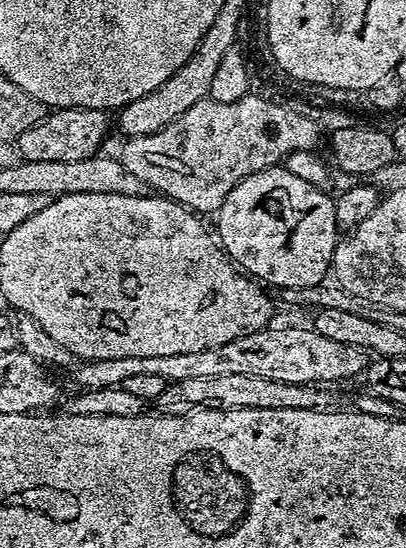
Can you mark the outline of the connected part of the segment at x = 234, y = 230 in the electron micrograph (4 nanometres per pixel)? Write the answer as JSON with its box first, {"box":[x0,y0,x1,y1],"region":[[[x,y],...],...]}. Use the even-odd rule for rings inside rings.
{"box":[215,167,338,289],"region":[[[285,167],[267,168],[238,182],[226,194],[215,220],[228,259],[257,281],[272,284],[273,289],[325,283],[338,243],[333,197],[296,178]]]}

